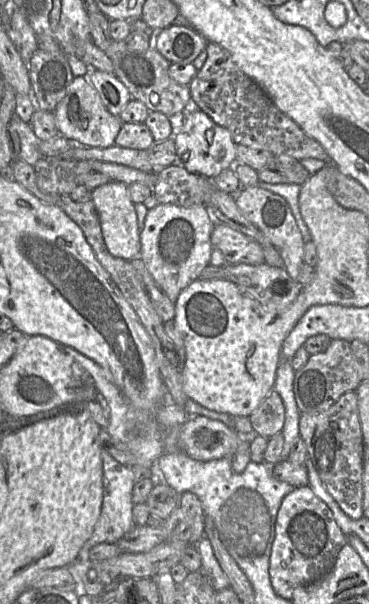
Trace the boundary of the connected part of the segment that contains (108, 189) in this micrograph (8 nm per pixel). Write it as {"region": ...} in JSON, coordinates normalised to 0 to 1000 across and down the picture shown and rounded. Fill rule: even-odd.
{"region":[[[304,298],[252,313],[247,331],[266,353],[282,401],[298,421],[344,432],[377,427],[382,381],[374,376],[371,354],[350,323],[347,306]]]}

